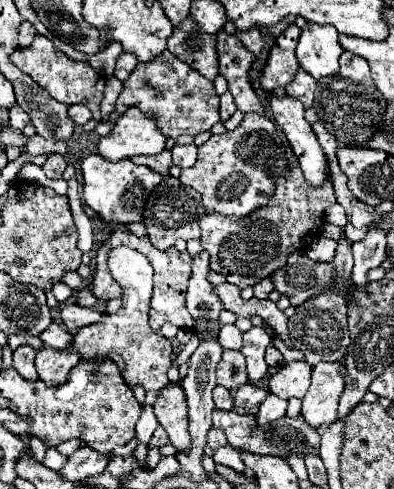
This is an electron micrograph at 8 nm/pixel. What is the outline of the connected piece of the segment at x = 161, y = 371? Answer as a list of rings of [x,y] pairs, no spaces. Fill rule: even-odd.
[[[116,247],[108,255],[108,269],[116,283],[122,287],[122,307],[112,315],[106,313],[98,323],[82,327],[66,351],[78,351],[82,359],[108,359],[108,353],[116,351],[126,363],[124,381],[130,387],[142,385],[146,391],[160,391],[168,385],[166,371],[172,365],[172,343],[164,335],[154,333],[148,325],[148,309],[153,291],[152,265],[142,253],[134,249]]]

